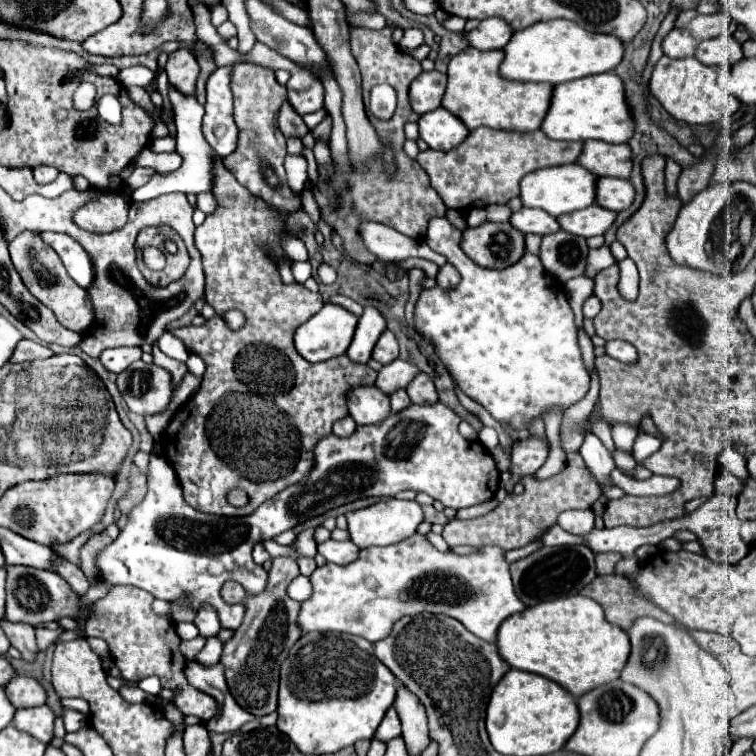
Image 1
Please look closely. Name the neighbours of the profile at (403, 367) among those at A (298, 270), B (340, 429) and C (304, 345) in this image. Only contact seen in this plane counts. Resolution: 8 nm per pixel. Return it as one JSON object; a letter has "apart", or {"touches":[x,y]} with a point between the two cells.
{"A":"apart","B":"apart","C":"apart"}

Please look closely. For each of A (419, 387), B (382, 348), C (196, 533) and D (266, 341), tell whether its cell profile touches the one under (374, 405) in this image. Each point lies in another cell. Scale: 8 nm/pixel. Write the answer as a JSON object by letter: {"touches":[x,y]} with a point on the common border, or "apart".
{"A":"apart","B":"apart","C":{"touches":[375,423]},"D":{"touches":[353,388]}}

